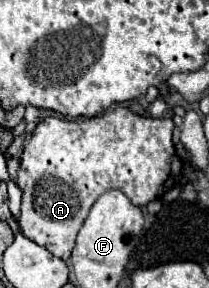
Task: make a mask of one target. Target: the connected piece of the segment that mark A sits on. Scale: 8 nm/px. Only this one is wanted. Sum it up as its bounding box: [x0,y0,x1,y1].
[17,105,183,261]

